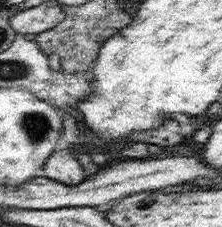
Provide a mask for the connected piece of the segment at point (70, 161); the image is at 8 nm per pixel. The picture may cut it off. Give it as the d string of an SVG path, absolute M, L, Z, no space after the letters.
M72 148L55 151L44 166L45 177L67 183L69 186L79 184L86 178L83 167Z

